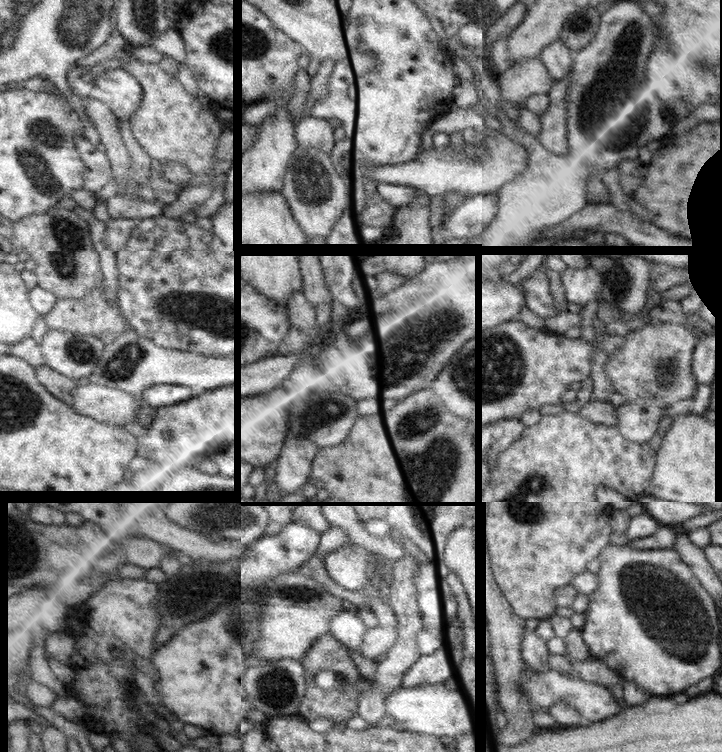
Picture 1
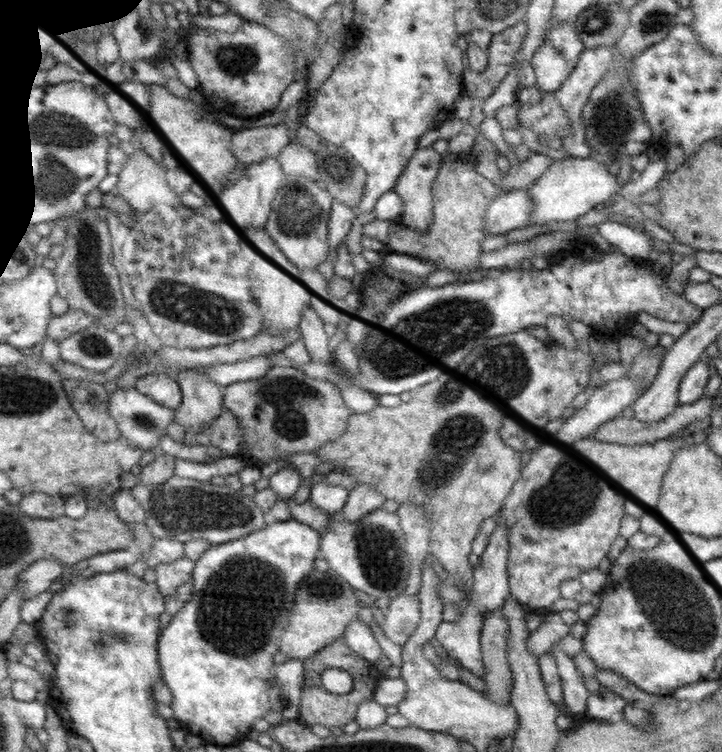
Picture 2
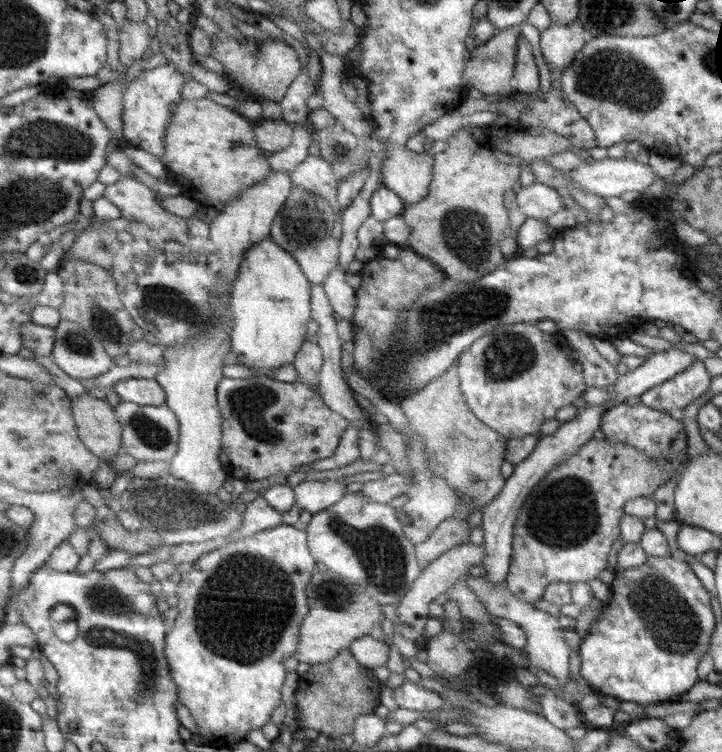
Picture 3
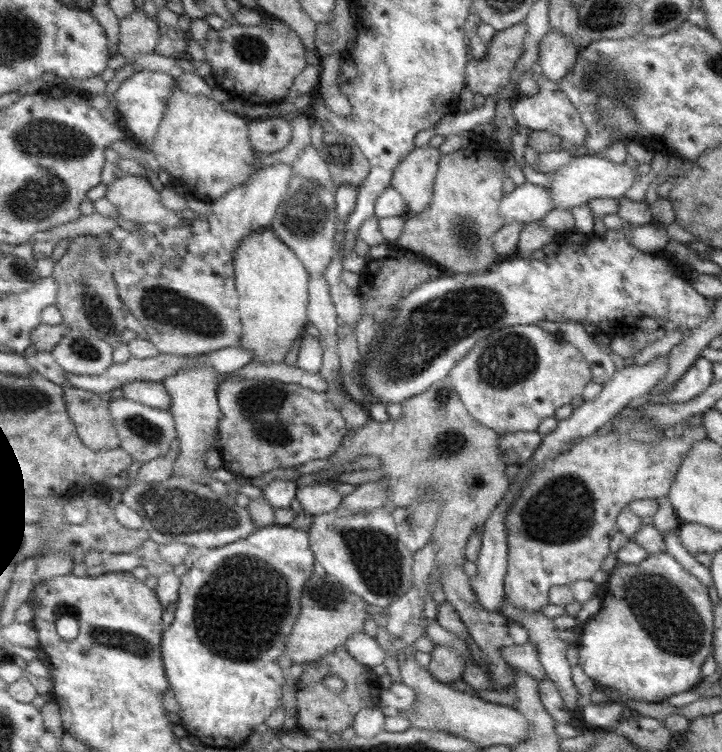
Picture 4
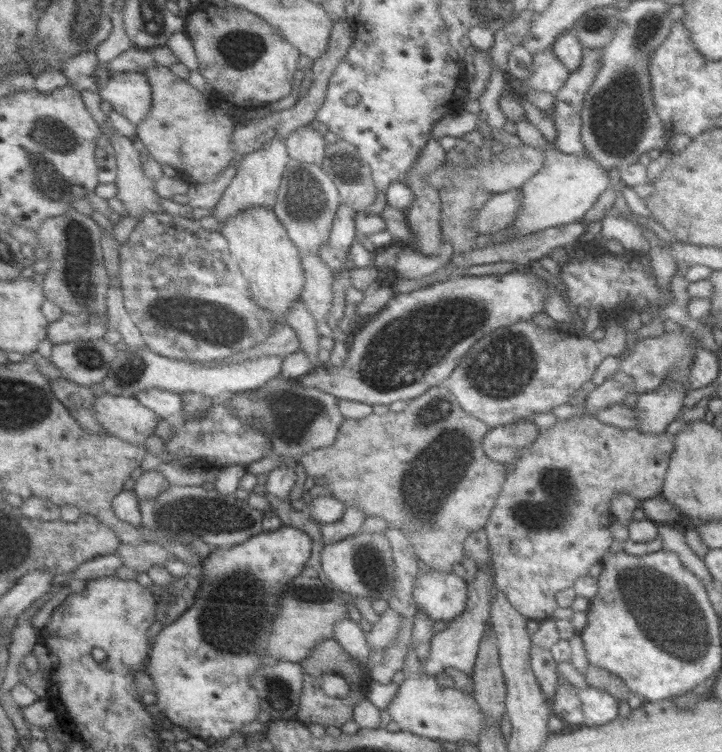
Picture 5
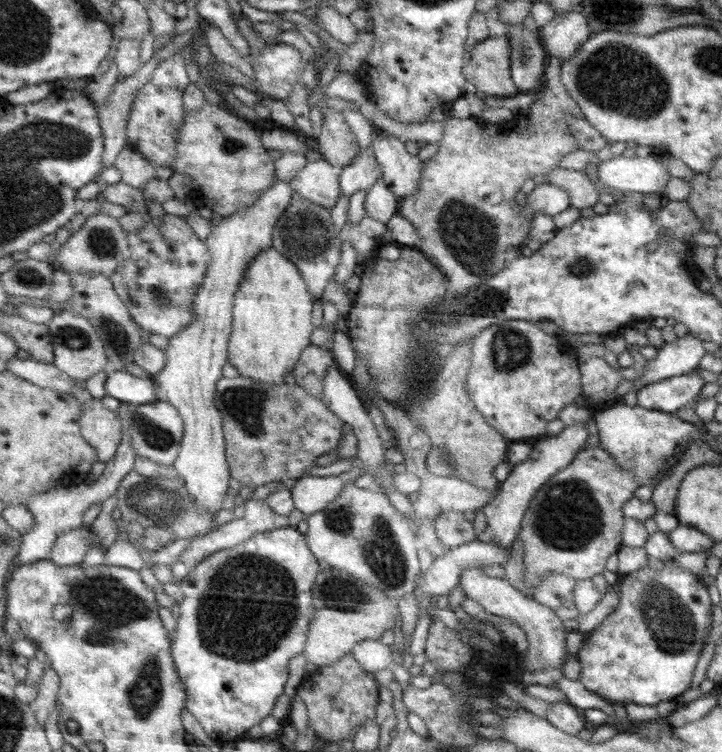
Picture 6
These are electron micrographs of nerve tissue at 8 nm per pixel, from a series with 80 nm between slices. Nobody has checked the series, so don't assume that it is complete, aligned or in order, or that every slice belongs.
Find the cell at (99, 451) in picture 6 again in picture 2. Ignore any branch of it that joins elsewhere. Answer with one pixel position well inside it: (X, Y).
(94, 413)

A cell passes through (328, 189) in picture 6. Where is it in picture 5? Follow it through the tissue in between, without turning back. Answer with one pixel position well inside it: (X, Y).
(307, 147)

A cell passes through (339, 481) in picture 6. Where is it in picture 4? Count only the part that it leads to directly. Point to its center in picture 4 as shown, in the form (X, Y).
(319, 499)

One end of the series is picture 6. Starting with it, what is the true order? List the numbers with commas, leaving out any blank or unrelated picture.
6, 3, 4, 2, 5, 1

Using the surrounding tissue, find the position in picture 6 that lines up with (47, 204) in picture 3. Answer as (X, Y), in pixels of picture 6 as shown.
(47, 204)

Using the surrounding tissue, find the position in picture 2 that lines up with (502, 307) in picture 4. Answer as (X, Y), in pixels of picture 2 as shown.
(496, 315)

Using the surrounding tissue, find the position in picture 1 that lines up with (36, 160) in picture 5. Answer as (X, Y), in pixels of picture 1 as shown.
(29, 162)

